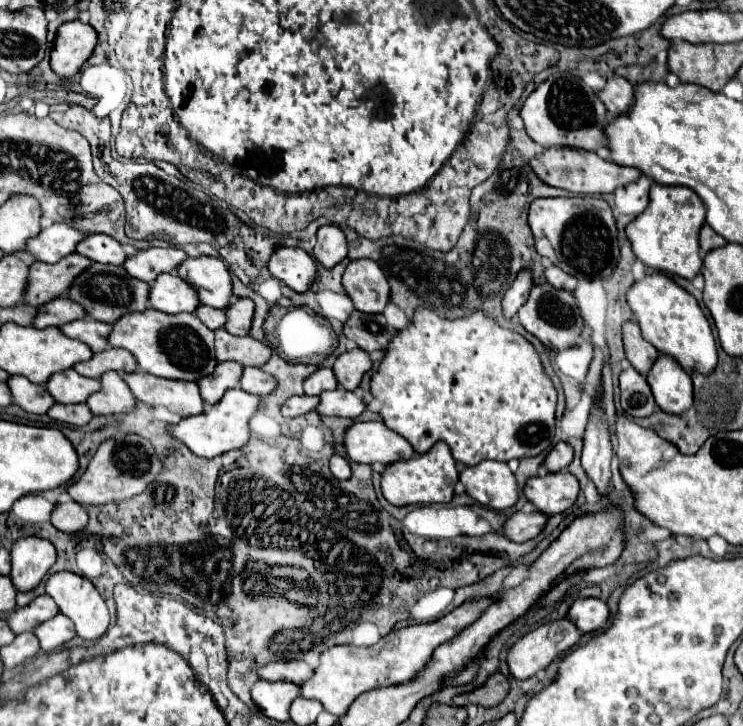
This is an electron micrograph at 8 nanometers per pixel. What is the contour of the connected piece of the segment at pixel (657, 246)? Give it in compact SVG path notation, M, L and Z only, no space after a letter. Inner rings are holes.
M654 183L648 209L644 209L644 213L640 213L634 221L626 225L626 237L630 239L634 255L644 265L668 275L692 279L702 267L698 233L704 225L704 217L706 209L692 189L682 185L664 187L660 183Z

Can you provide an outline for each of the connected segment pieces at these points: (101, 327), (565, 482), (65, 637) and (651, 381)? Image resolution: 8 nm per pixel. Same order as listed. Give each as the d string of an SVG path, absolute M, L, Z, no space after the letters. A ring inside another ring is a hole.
M90 317L90 321L88 319L76 319L76 321L68 323L68 325L62 325L60 331L64 335L68 335L68 337L84 341L94 353L98 353L98 351L106 349L106 345L108 345L106 337L112 331L112 325L96 321L96 319Z
M548 473L530 477L524 485L526 499L544 515L556 515L574 505L578 497L578 481L570 473Z
M62 613L44 621L34 633L36 633L36 637L40 641L40 649L44 653L52 653L52 651L60 649L62 645L66 645L70 639L76 637L74 623Z
M660 355L648 371L648 385L656 405L666 413L684 413L692 405L692 379L668 355Z

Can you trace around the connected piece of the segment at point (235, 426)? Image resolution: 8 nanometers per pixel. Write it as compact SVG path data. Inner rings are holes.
M228 389L228 393L224 393L224 397L216 403L210 405L208 411L200 413L200 415L192 415L192 417L184 417L178 423L168 425L168 433L184 443L194 455L198 457L216 457L222 455L230 449L240 449L244 447L244 443L248 441L248 419L256 413L258 409L258 395L250 395L242 389Z

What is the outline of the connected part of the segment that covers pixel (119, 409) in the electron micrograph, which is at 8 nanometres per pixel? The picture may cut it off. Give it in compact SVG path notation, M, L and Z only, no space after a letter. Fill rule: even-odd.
M116 371L104 373L100 377L102 389L88 397L86 405L94 415L114 415L114 413L128 413L134 407L134 395L124 383L124 379Z

